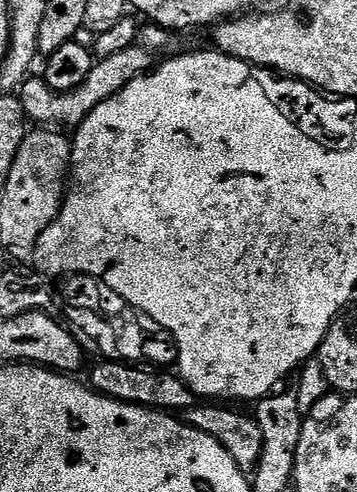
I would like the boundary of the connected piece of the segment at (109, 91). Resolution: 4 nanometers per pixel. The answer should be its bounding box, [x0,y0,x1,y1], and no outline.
[19,44,155,128]

